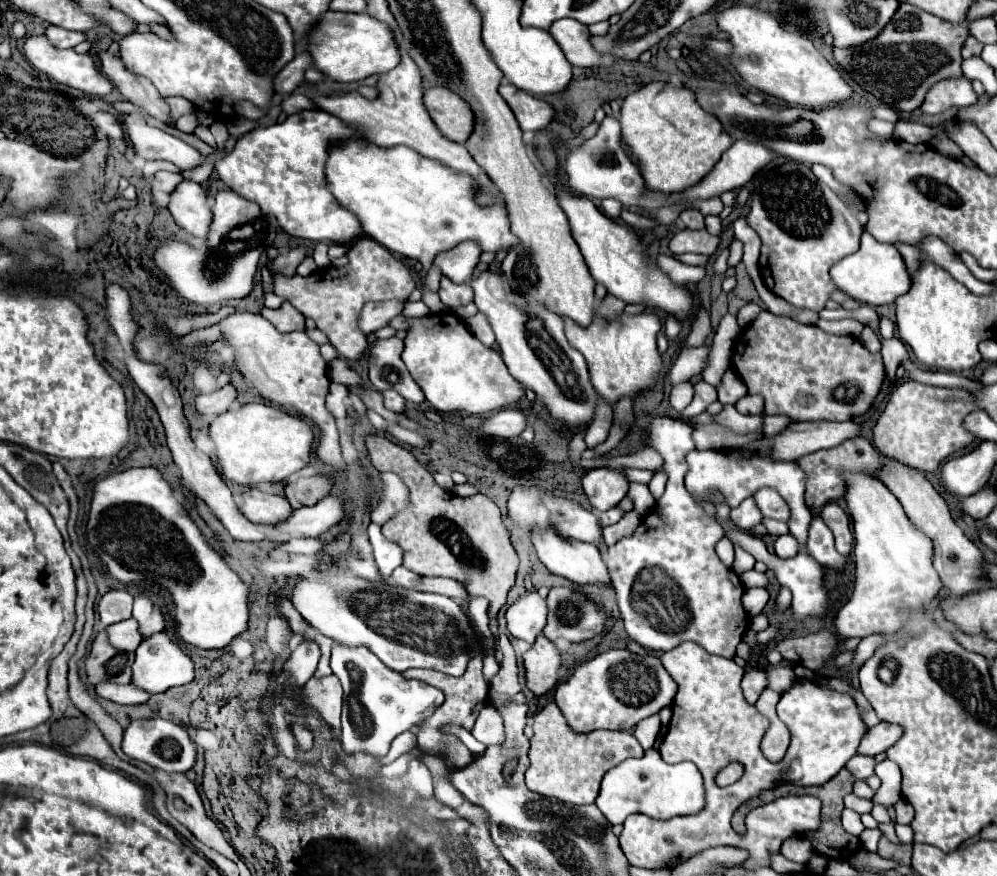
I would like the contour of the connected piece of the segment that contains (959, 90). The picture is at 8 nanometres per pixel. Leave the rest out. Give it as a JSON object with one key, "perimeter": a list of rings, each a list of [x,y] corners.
{"perimeter":[[[966,76],[946,78],[942,82],[936,82],[926,92],[926,98],[924,98],[920,110],[926,114],[940,114],[940,112],[946,112],[948,108],[972,106],[976,100],[978,100],[978,96],[972,90],[972,82]]]}

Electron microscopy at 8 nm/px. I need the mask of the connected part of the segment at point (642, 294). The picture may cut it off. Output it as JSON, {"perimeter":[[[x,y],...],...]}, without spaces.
{"perimeter":[[[566,188],[556,192],[562,210],[570,220],[570,230],[580,246],[580,252],[590,268],[590,274],[596,282],[602,282],[610,294],[622,298],[628,304],[646,304],[650,310],[658,310],[664,314],[674,314],[676,318],[684,318],[694,310],[692,294],[688,288],[676,288],[670,278],[646,256],[646,250],[640,246],[636,234],[604,216],[592,200],[576,198],[576,194],[568,192]]]}

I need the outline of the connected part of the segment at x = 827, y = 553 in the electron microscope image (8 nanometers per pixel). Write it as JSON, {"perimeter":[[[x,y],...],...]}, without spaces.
{"perimeter":[[[814,516],[810,522],[810,536],[806,542],[806,550],[824,566],[834,568],[836,572],[842,572],[848,564],[848,556],[842,556],[834,548],[834,534],[828,530],[828,526],[822,522],[820,516]]]}

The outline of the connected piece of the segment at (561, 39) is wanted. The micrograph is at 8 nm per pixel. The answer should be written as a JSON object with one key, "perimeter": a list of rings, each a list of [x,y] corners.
{"perimeter":[[[562,18],[550,26],[550,36],[558,42],[562,48],[566,60],[572,66],[582,66],[582,68],[592,68],[592,66],[606,66],[604,58],[592,48],[590,44],[590,32],[588,26],[580,24],[578,20],[572,18]]]}

